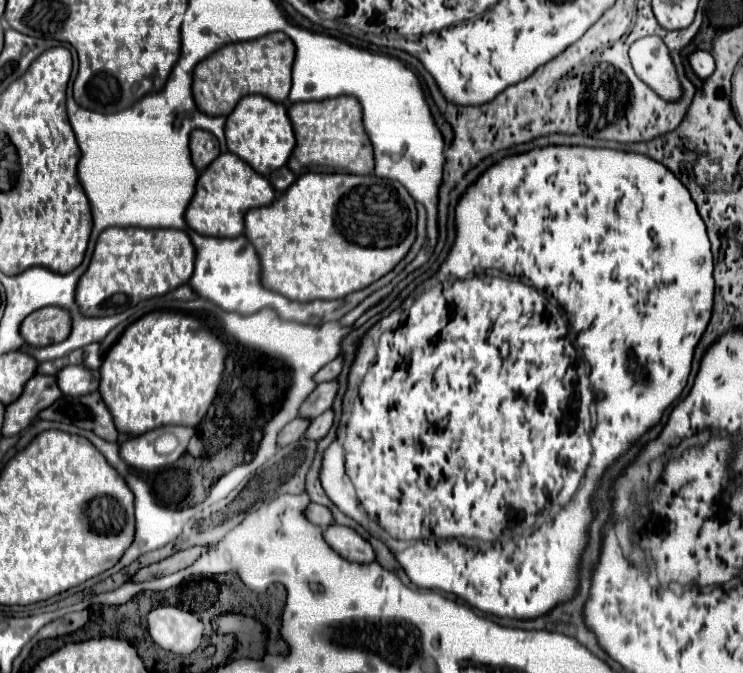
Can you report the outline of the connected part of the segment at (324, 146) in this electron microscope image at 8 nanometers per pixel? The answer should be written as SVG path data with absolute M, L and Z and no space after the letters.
M338 96L320 102L290 104L290 120L296 132L296 148L288 160L288 168L302 176L312 166L318 172L372 174L374 150L362 124L362 106L354 96Z

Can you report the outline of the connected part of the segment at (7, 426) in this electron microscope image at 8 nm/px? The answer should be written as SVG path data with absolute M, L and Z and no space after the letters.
M36 374L32 380L28 380L20 400L8 404L8 420L4 420L4 436L16 436L22 432L30 422L38 416L40 410L48 408L48 404L54 404L62 396L62 390L58 388L56 376Z

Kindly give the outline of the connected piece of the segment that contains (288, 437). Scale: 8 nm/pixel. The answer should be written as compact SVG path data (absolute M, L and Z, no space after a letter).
M298 416L290 424L286 424L286 428L280 432L280 446L288 446L288 444L300 440L304 436L306 428L310 426L310 422L312 422L312 418L300 418Z

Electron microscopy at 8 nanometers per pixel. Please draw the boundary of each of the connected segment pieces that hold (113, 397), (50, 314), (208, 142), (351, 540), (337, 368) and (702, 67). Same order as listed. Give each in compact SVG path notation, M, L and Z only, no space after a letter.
M150 312L124 330L120 340L110 348L100 368L100 394L114 416L118 432L132 436L148 430L182 424L196 426L208 412L224 374L226 346L222 340L206 330L194 316L184 312Z
M46 306L32 312L30 316L26 316L20 328L22 338L30 346L56 344L60 340L66 340L70 330L72 330L70 312L60 306Z
M194 130L190 134L190 152L194 166L198 168L198 172L202 172L220 154L218 138L206 130Z
M332 524L324 532L324 538L342 558L346 558L350 562L370 564L376 560L376 554L374 554L374 548L370 546L370 542L366 542L356 530L348 528L348 526Z
M338 356L336 360L332 360L330 364L326 364L318 374L316 374L316 382L326 382L326 380L334 380L338 378L338 374L342 372L342 366L344 366L344 358Z
M702 50L690 54L690 64L692 64L694 72L698 74L698 78L702 78L702 80L706 80L716 70L716 62L714 62L712 54L710 52L702 52Z

